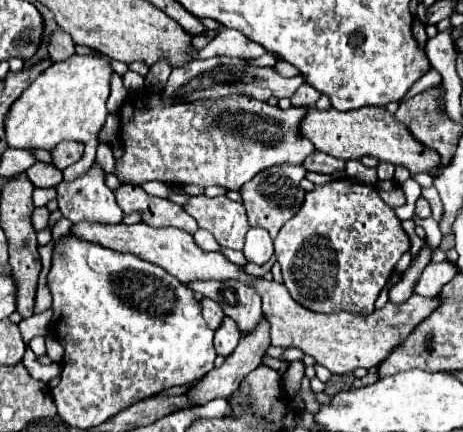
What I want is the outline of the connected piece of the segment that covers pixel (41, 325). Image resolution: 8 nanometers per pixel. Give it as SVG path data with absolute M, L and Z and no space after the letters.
M47 309L47 311L43 311L43 313L39 313L39 315L33 315L33 317L29 317L29 319L23 319L23 321L19 323L25 345L29 345L29 341L31 341L33 337L37 337L37 335L43 335L43 337L47 335L47 331L49 331L47 327L49 327L51 315L53 315L53 311Z

